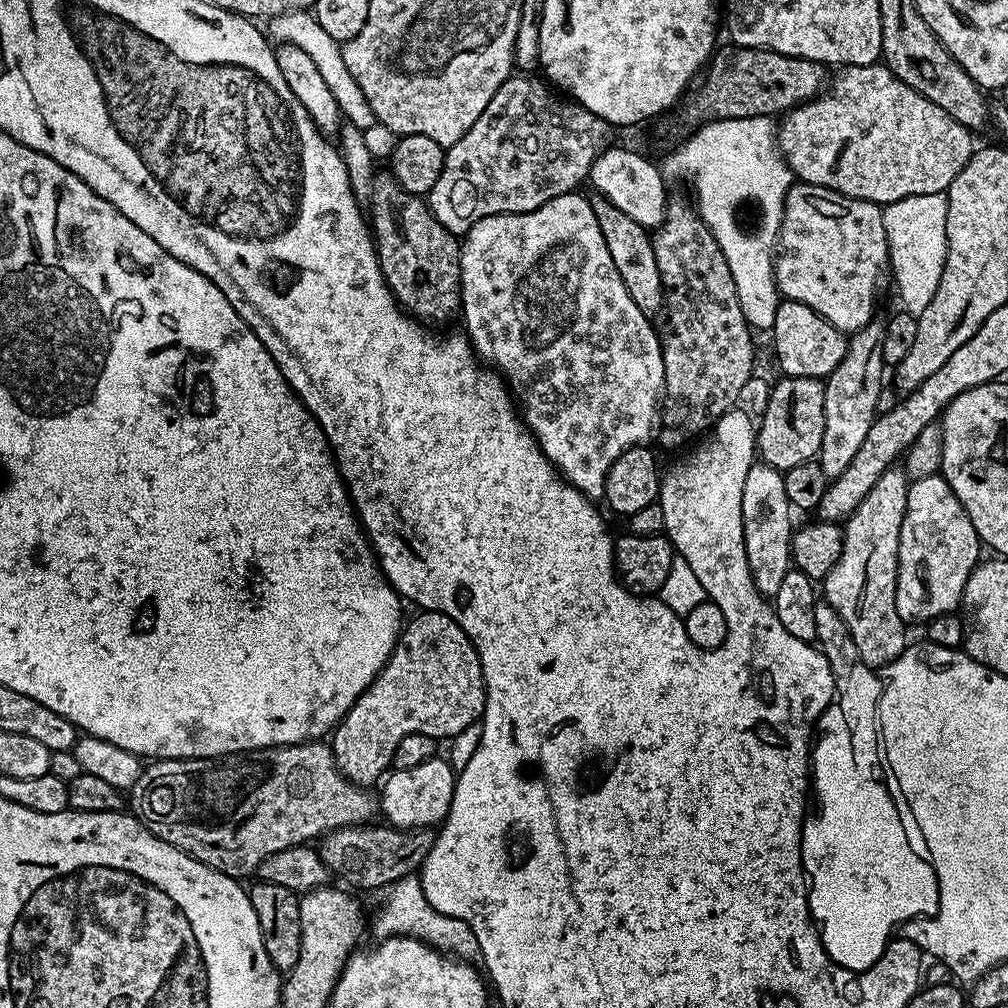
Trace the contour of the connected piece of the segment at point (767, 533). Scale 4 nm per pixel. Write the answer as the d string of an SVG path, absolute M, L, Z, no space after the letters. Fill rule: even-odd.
M763 462L752 463L750 474L746 476L746 486L742 489L742 530L746 542L746 560L749 562L748 574L754 578L754 586L758 591L769 598L775 598L778 594L778 586L782 586L782 578L786 578L792 564L794 524L788 521L792 514L794 512L787 498L784 473Z

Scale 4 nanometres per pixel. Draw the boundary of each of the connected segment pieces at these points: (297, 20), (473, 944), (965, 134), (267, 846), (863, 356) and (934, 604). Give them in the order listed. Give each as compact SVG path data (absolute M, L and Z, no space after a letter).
M301 10L274 16L271 17L270 24L272 24L270 36L273 41L293 44L298 46L298 50L306 50L306 54L310 54L314 66L318 66L318 74L322 74L326 86L330 86L330 94L334 94L340 107L340 113L347 123L353 124L355 128L361 130L377 127L376 115L374 110L370 110L370 102L366 102L366 94L362 94L358 82L354 82L354 78L350 78L350 70L346 70L346 62L340 53L341 45L334 38L330 38L330 34L326 34L326 30L322 30L322 26L318 26L315 15L311 11Z
M419 875L403 876L387 889L388 901L384 904L384 913L376 922L376 928L385 932L388 938L411 938L437 948L439 952L447 952L449 956L469 962L475 961L480 954L478 938L474 938L474 930L462 918L454 918L445 912L434 910L430 902L426 902L426 894L420 885Z
M883 63L850 64L837 72L840 73L833 80L831 77L826 90L799 104L779 121L776 143L793 177L881 206L918 194L947 193L950 182L958 178L974 151L970 129L950 118L942 106L934 106L934 102L906 86Z
M309 742L306 744L282 744L278 748L258 748L255 752L247 754L237 754L235 756L218 756L214 760L157 760L149 763L141 771L138 782L130 789L132 796L132 808L137 820L148 827L162 842L170 842L177 853L184 856L192 856L197 864L205 864L214 870L218 870L227 876L245 878L257 871L260 863L270 854L278 854L282 850L292 847L293 844L308 844L325 834L333 832L335 828L351 828L353 826L363 825L372 816L372 811L377 811L378 804L371 796L367 787L353 784L352 781L345 778L336 765L336 756L332 753L331 743L328 742Z
M880 318L869 320L866 326L851 333L848 336L848 349L842 362L838 362L838 366L834 366L832 373L824 380L826 430L822 430L822 446L818 461L828 478L841 476L846 470L846 466L850 466L850 462L854 462L854 454L858 454L858 446L862 446L862 442L866 442L866 434L870 434L870 426L877 418L878 409L881 407L881 405L879 406L880 391L884 388L884 371L886 371L886 365L882 358L883 333L884 320Z
M937 474L930 478L918 478L909 483L906 514L902 518L898 538L898 582L896 583L896 605L905 625L920 623L923 625L947 612L956 612L961 607L966 582L981 559L980 548L982 549L982 541L974 530L974 522L970 522L962 502L958 502L954 490L950 490L943 476Z

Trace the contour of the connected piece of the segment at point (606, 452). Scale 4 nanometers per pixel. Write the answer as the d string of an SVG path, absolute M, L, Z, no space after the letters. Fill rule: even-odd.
M576 190L567 192L538 206L538 210L533 212L507 212L501 216L487 216L482 218L482 222L474 222L471 230L462 237L460 245L460 302L462 316L464 312L463 331L477 357L499 372L506 381L518 401L518 411L524 423L532 431L546 458L555 464L556 471L582 495L593 502L600 502L604 499L606 474L613 462L628 449L647 445L648 439L651 436L653 439L657 431L664 391L664 353L661 337L652 329L653 321L642 314L634 298L630 298L630 290L626 290L626 282L622 282L622 274L618 274L618 266L614 266L614 258L610 258L610 250L606 250L606 238L602 234L602 226L598 226L591 199L579 194Z

